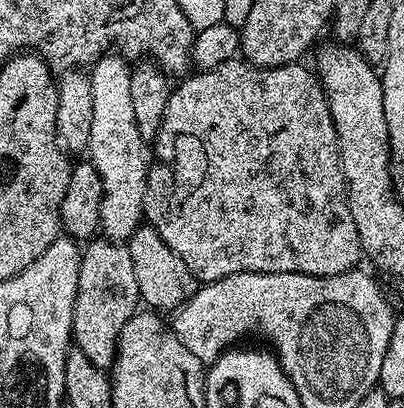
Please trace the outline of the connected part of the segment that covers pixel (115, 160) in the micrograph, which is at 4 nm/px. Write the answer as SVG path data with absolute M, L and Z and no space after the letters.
M108 54L99 59L89 70L93 90L93 130L89 163L101 174L101 222L104 237L116 242L126 242L133 230L144 223L143 203L147 193L149 144L141 138L133 114L133 101L129 95L131 68L128 61L118 54Z

